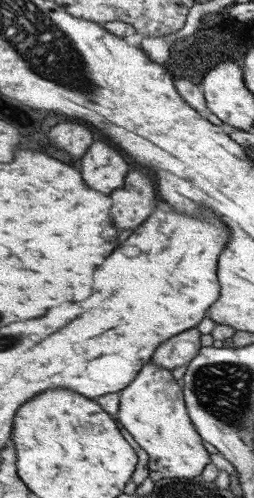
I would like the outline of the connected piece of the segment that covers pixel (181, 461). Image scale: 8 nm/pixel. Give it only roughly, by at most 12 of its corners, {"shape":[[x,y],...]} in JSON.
{"shape":[[148,361],[119,391],[117,423],[149,477],[211,463],[182,388]]}

